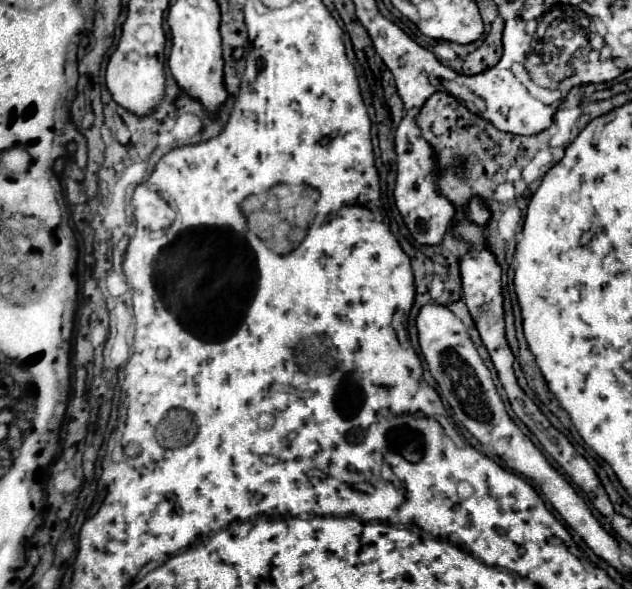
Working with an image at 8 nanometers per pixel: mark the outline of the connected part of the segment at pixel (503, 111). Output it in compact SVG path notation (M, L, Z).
M495 65L493 69L487 69L481 75L471 75L467 77L467 87L481 99L485 99L487 109L481 113L487 121L491 121L497 129L515 133L515 135L537 135L545 131L559 105L543 105L535 97L529 95L529 91L523 87L523 83L517 81L517 77L511 71L511 65Z

